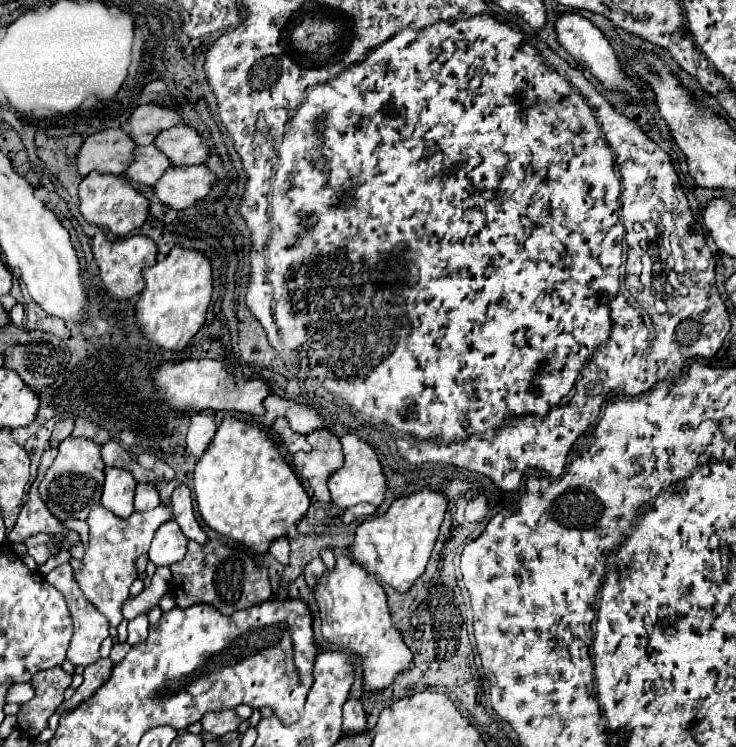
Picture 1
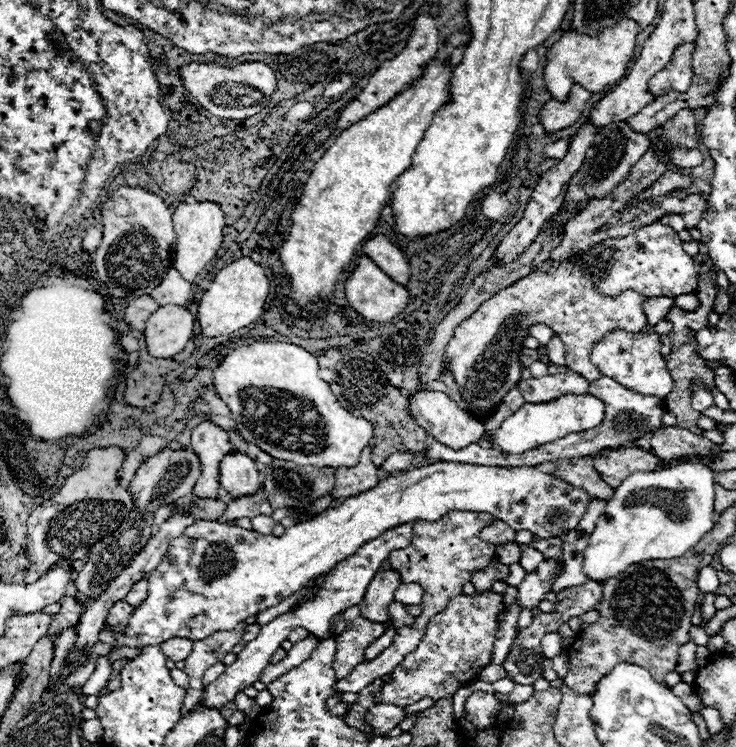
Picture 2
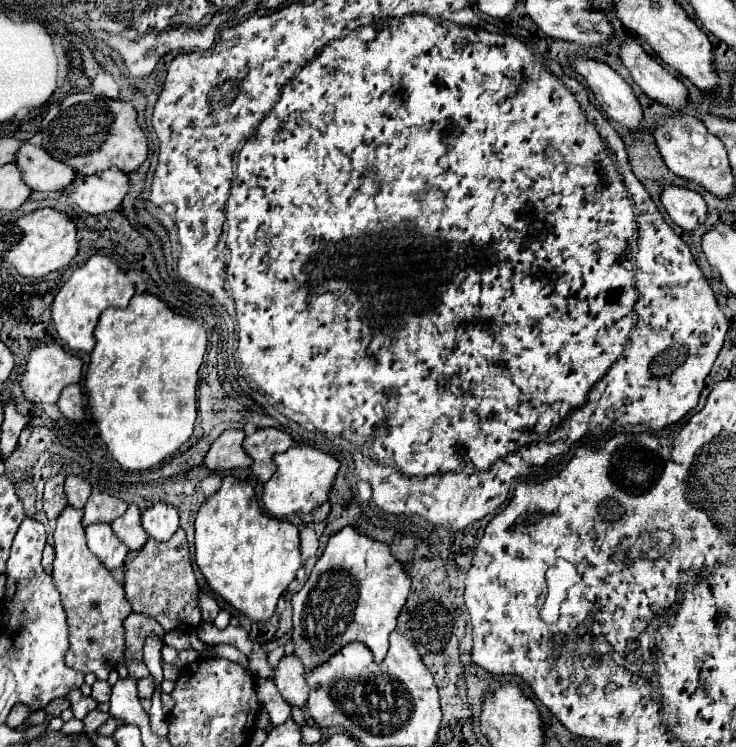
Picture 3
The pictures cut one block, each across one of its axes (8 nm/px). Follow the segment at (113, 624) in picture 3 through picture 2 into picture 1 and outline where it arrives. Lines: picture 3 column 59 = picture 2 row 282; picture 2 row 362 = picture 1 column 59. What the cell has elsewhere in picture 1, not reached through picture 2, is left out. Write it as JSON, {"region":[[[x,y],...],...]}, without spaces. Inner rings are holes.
{"region":[[[68,436],[58,446],[58,456],[42,478],[38,492],[48,510],[60,520],[86,520],[88,512],[100,502],[104,486],[104,462],[100,458],[100,446],[94,440]],[[62,564],[58,568],[54,568],[46,580],[64,596],[66,604],[68,604],[68,610],[70,610],[70,616],[72,616],[72,622],[74,622],[74,636],[72,636],[72,642],[70,642],[70,648],[68,648],[68,660],[74,664],[74,666],[88,666],[92,662],[96,662],[100,658],[100,644],[102,640],[108,636],[108,620],[104,614],[96,612],[96,608],[92,608],[92,604],[88,600],[84,600],[84,594],[80,592],[76,580],[72,580],[72,568],[70,564]]]}

